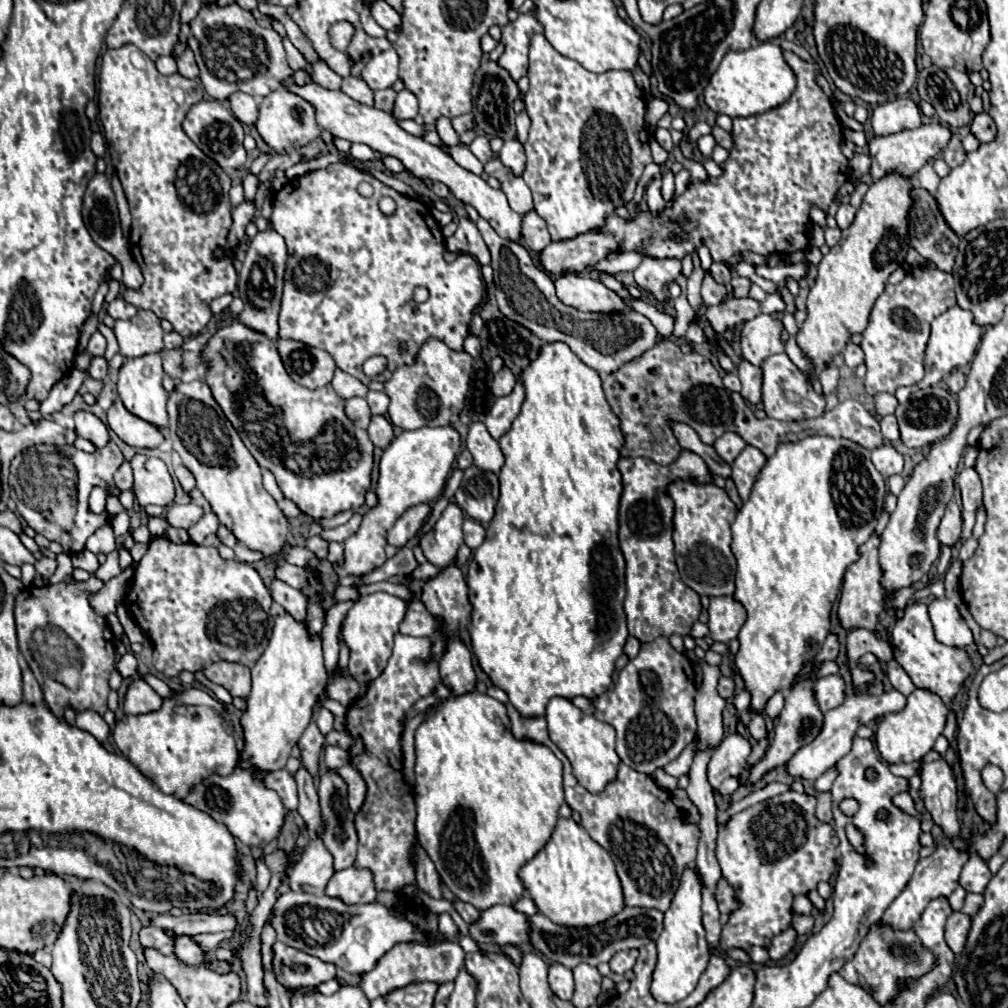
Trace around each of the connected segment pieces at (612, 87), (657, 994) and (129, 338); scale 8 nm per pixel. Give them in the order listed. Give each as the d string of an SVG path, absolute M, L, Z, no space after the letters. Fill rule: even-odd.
M542 33L534 35L530 39L530 67L528 67L528 79L530 79L530 89L524 97L526 101L526 111L532 119L532 125L530 125L530 135L528 135L528 141L524 143L524 151L526 151L526 169L522 173L522 179L526 181L526 185L530 187L532 191L532 197L534 197L534 209L536 213L546 221L548 225L548 231L552 235L552 241L562 241L562 239L570 239L570 237L576 237L584 231L590 231L590 229L598 229L604 225L604 219L608 215L614 213L614 201L610 199L614 193L610 193L608 189L612 187L636 187L638 179L642 177L642 171L644 167L652 161L652 153L650 153L650 145L648 145L648 131L646 131L646 123L644 123L644 109L646 109L646 101L644 101L644 95L642 91L636 87L634 83L634 77L630 71L606 71L606 73L590 73L586 71L584 67L580 67L580 63L576 63L574 59L568 59L564 55L560 55L548 41Z
M686 867L680 879L680 885L674 893L670 909L664 913L664 931L660 933L658 945L658 963L652 977L652 995L660 1003L678 1003L686 999L700 975L706 971L710 961L710 947L706 943L706 933L702 927L702 897L700 897L700 879L694 867Z
M144 309L134 319L118 319L114 323L114 335L118 339L120 353L126 359L162 351L162 333L160 319L152 311Z

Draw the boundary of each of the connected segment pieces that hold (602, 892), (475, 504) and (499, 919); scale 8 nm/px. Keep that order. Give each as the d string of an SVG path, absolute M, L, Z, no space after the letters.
M560 817L550 841L520 869L520 879L526 893L536 903L538 911L564 927L588 927L610 919L624 907L620 879L614 861L604 847L600 847L586 829L572 817Z
M476 465L468 467L456 491L456 503L462 507L462 511L480 523L490 523L494 517L496 499L498 475L492 471L482 471Z
M496 905L488 911L480 911L480 919L470 923L470 937L478 945L526 945L528 943L528 921L526 915L514 911L508 905Z

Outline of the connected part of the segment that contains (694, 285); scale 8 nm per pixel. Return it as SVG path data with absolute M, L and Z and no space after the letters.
M694 253L694 257L692 257L692 261L694 261L694 273L690 275L690 279L688 279L688 301L690 301L690 305L692 307L700 307L702 303L700 303L700 285L702 285L702 277L704 277L704 271L702 271L702 267L700 267L700 259L698 259L698 253Z

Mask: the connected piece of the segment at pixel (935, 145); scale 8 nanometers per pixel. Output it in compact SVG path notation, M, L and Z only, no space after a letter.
M930 123L930 125L922 125L918 129L910 129L910 131L900 131L900 133L892 133L892 135L876 135L872 137L872 141L868 143L870 147L870 177L872 181L878 181L880 177L884 177L888 171L898 171L902 175L916 175L916 171L930 159L934 159L936 155L940 155L940 151L948 145L952 131L942 125L942 123Z

